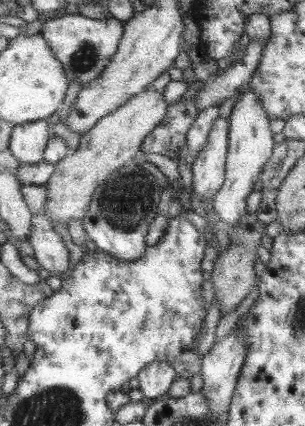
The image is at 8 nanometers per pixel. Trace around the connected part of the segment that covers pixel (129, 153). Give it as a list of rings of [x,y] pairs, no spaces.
[[[149,89],[134,96],[127,104],[100,119],[88,132],[80,136],[80,146],[58,162],[48,187],[47,215],[54,222],[67,226],[70,220],[83,220],[88,214],[97,188],[119,168],[131,164],[142,152],[147,136],[167,118],[169,104],[162,92]]]

